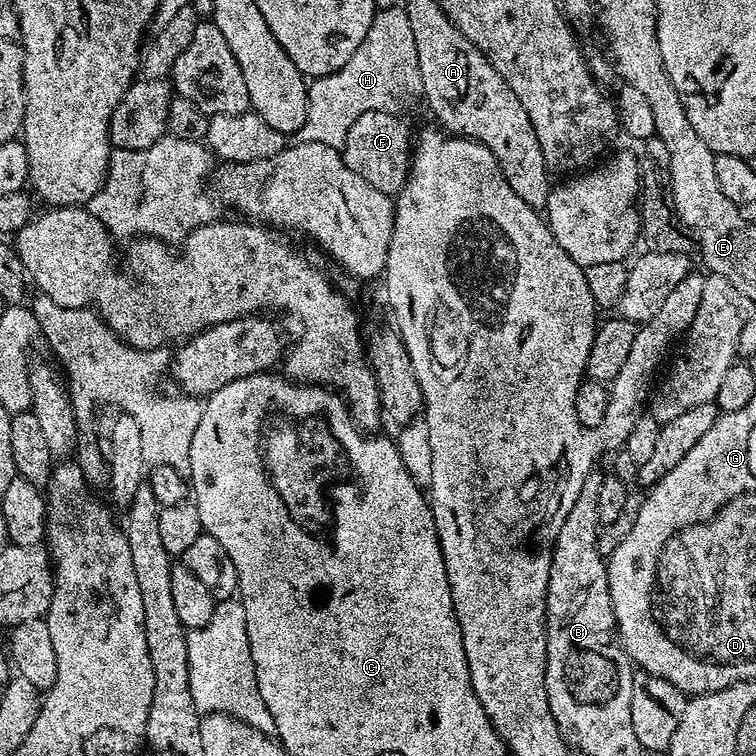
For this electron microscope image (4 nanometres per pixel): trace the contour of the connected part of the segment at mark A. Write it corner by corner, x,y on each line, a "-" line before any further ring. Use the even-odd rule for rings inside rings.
427,2
412,4
409,8
403,9
406,18
406,30
410,30
410,50
413,58
418,61
418,74
420,75
419,91
424,91
424,100
428,103
428,108
432,111
432,116
437,125
443,131
454,135
464,136
468,140
477,140
486,150
494,154
510,190
522,198
531,208
543,209
548,203
550,191
550,173
546,162
542,158
542,150
538,146
538,134
534,134
534,126
530,126
530,117
526,114
526,109
522,107
522,102
514,95
514,90
506,86
502,74
490,66
490,62
478,58
446,22
438,16
435,10

